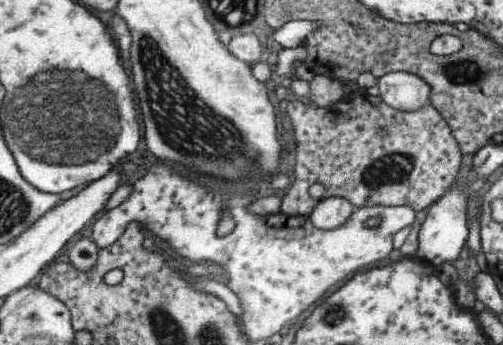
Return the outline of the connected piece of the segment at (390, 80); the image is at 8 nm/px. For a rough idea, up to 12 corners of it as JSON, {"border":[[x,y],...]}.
{"border":[[397,71],[377,80],[387,107],[409,112],[428,105],[421,77]]}

